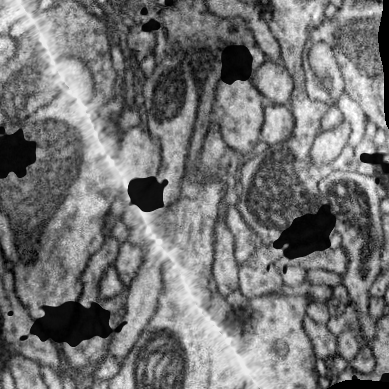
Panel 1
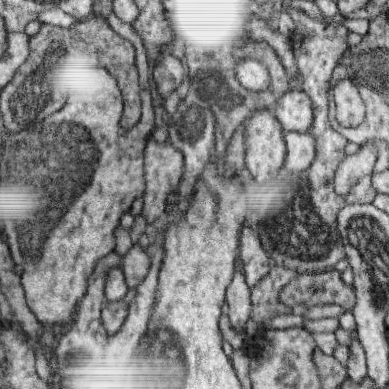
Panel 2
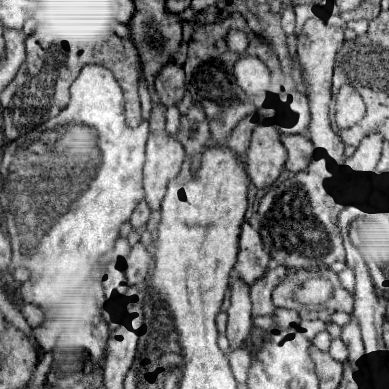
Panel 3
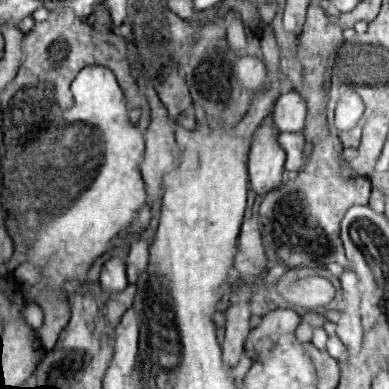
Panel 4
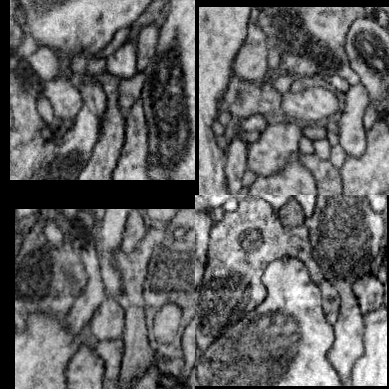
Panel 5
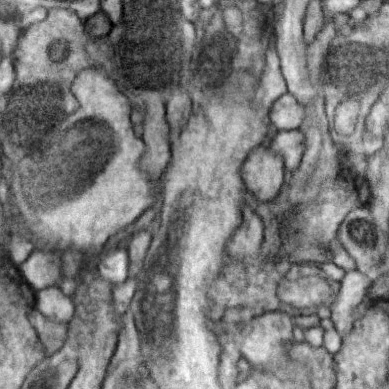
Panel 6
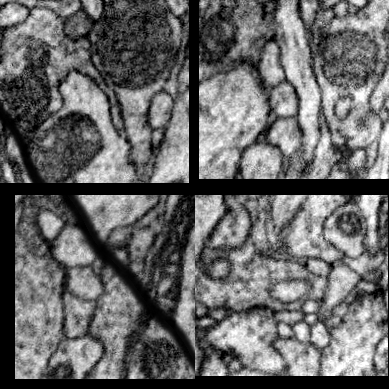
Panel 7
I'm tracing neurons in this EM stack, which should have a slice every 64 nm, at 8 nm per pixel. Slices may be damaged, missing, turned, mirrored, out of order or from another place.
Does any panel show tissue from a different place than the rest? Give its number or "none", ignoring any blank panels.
none

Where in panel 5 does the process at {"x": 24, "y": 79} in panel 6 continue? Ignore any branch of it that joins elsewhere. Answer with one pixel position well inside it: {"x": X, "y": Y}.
{"x": 242, "y": 245}

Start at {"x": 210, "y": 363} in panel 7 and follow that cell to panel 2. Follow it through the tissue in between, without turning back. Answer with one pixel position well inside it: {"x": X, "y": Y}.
{"x": 239, "y": 295}

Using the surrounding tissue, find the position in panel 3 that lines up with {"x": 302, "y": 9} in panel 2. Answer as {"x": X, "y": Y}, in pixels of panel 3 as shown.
{"x": 302, "y": 9}

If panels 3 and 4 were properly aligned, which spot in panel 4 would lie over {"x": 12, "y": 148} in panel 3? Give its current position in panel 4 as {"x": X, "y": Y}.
{"x": 12, "y": 148}

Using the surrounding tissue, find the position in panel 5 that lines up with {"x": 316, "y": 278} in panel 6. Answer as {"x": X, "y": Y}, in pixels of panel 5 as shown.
{"x": 320, "y": 90}

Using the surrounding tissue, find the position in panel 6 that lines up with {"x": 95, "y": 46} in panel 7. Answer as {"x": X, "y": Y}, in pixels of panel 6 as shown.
{"x": 113, "y": 49}

